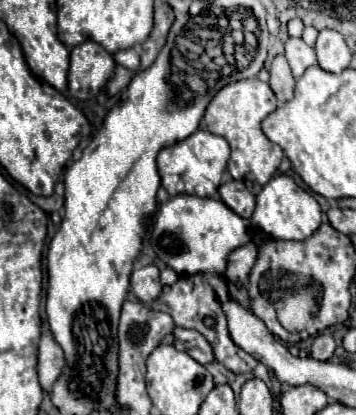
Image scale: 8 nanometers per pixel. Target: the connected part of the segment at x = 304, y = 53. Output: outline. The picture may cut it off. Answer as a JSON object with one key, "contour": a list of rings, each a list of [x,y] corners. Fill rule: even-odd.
{"contour":[[[290,38],[286,42],[286,58],[294,78],[300,78],[306,68],[316,64],[316,52],[302,38]]]}

